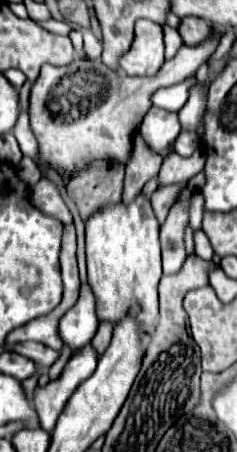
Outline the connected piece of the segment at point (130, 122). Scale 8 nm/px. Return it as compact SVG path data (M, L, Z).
M216 27L214 31L214 39L198 47L184 45L154 77L128 77L122 73L112 75L112 71L98 59L78 59L68 67L44 65L30 93L30 125L38 139L42 161L46 161L52 169L62 167L68 175L74 175L80 163L86 165L92 159L126 163L132 147L132 131L142 123L152 105L150 95L156 89L176 85L194 75L218 45L216 37L220 37L220 33Z

